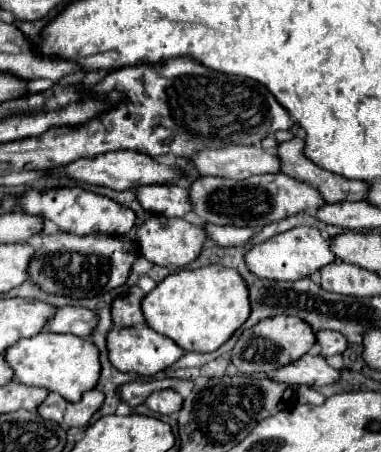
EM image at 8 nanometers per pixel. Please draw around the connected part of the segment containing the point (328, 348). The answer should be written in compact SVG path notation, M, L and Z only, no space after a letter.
M320 331L320 333L316 333L316 343L320 345L320 355L322 357L344 353L344 349L348 347L348 343L344 341L344 337L340 337L340 333L332 333L332 331Z

